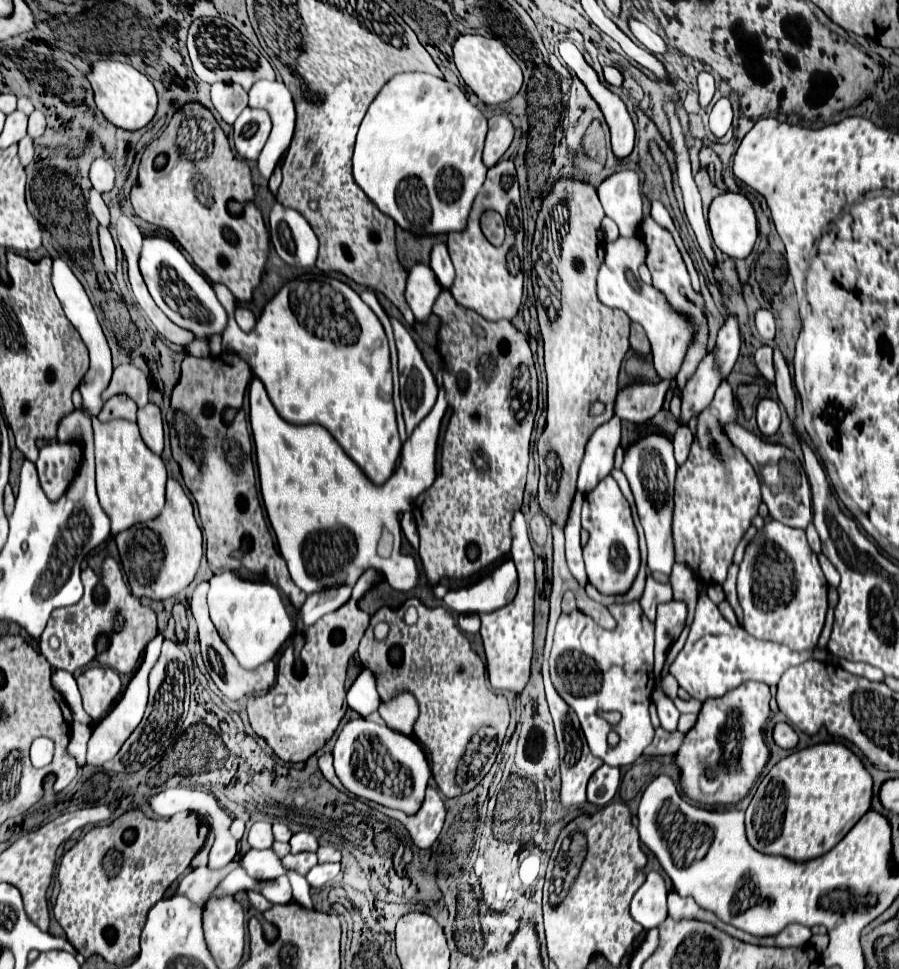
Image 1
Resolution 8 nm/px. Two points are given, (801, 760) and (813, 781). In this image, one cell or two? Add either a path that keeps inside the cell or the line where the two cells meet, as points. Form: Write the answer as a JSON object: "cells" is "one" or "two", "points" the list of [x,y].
{"cells":"one","points":[[814,760],[814,781]]}

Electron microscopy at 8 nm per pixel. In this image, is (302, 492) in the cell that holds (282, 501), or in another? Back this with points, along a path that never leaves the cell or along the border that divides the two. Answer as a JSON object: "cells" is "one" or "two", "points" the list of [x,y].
{"cells":"one","points":[[295,497]]}

